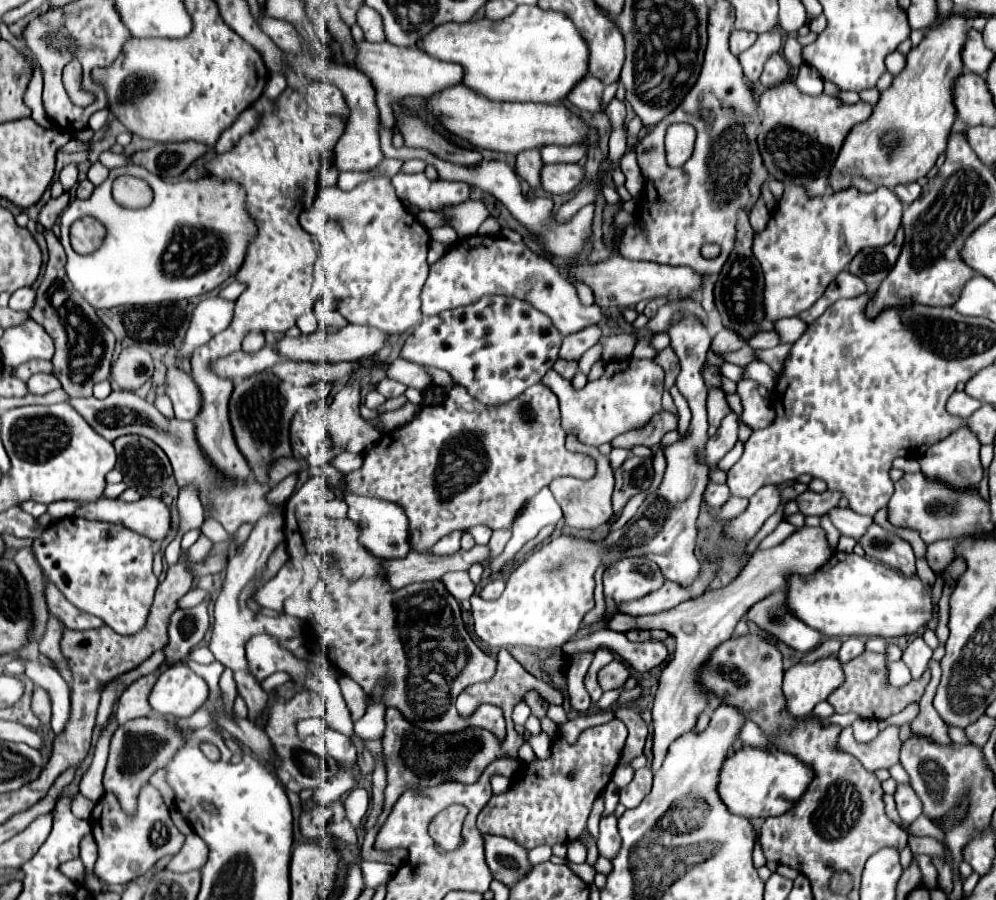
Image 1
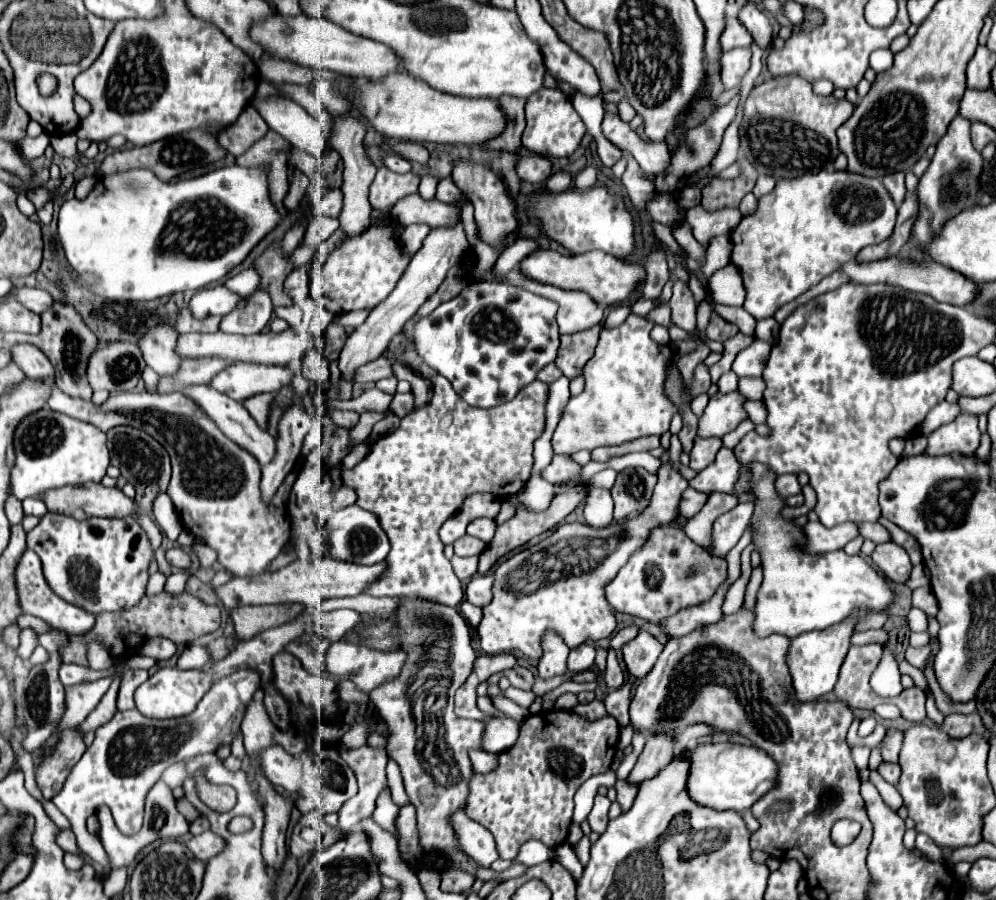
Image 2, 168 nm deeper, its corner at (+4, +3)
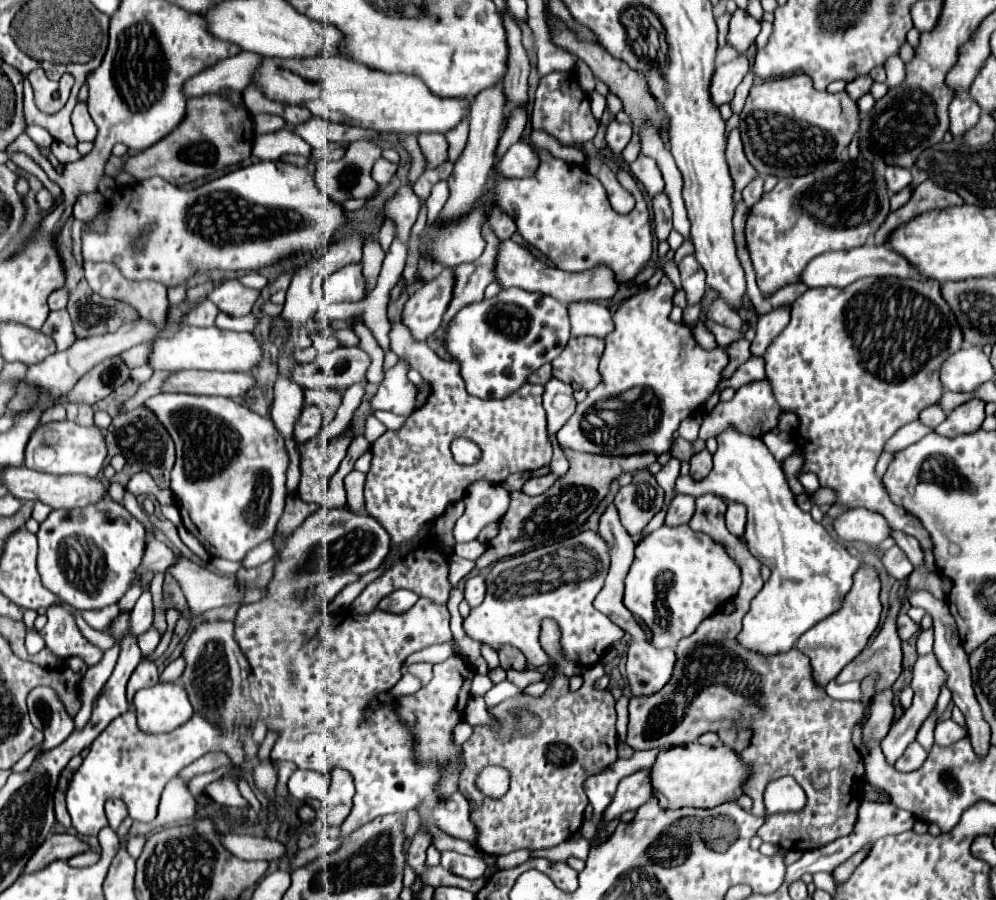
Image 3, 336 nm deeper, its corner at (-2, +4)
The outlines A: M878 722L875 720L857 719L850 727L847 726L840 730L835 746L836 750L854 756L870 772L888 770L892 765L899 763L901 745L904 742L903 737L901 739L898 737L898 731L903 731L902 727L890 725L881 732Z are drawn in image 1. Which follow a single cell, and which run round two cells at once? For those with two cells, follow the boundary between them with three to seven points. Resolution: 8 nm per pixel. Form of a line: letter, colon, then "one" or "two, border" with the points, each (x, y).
A: two, border (851, 725), (852, 734), (859, 741), (867, 741), (880, 733)

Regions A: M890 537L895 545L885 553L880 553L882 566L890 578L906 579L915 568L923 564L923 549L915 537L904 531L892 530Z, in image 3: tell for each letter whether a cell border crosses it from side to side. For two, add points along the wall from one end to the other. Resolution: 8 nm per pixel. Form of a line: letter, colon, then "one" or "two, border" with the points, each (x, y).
A: two, border (895, 544), (905, 553), (914, 568)

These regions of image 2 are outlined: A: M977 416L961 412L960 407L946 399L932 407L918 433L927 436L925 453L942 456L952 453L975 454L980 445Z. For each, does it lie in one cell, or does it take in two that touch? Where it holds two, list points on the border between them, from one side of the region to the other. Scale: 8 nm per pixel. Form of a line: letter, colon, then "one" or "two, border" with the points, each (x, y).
A: two, border (961, 413), (936, 427), (927, 437)

